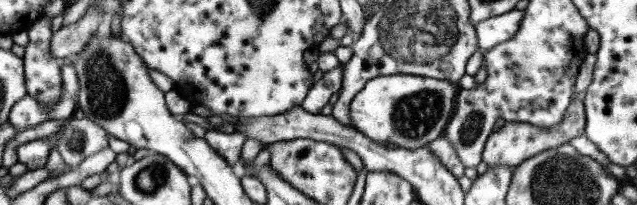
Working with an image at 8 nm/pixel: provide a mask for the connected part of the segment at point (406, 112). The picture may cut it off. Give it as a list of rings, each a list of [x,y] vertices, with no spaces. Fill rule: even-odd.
[[[409,74],[371,78],[349,102],[350,123],[354,130],[378,144],[390,142],[414,150],[442,135],[450,118],[459,87],[450,81]]]

